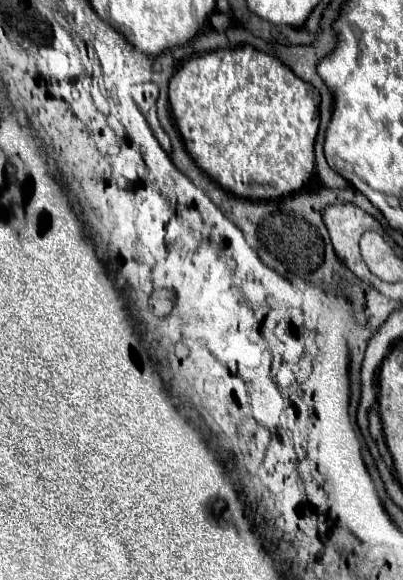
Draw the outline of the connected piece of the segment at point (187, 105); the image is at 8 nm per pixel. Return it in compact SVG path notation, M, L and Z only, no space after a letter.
M251 45L217 49L217 51L209 51L209 53L203 53L199 57L193 57L187 63L183 63L179 67L179 71L171 77L171 81L169 81L169 103L171 103L171 113L173 113L173 119L177 123L179 133L183 137L187 153L191 155L195 165L201 171L205 171L215 183L219 183L225 191L229 191L229 193L233 193L237 197L245 197L245 199L279 199L283 195L299 191L309 181L309 177L313 175L313 167L315 167L313 143L315 143L315 135L317 135L317 129L319 129L319 111L317 111L315 99L313 99L313 91L311 91L309 83L299 79L277 57L271 57L271 55L263 53L263 51L257 51Z

